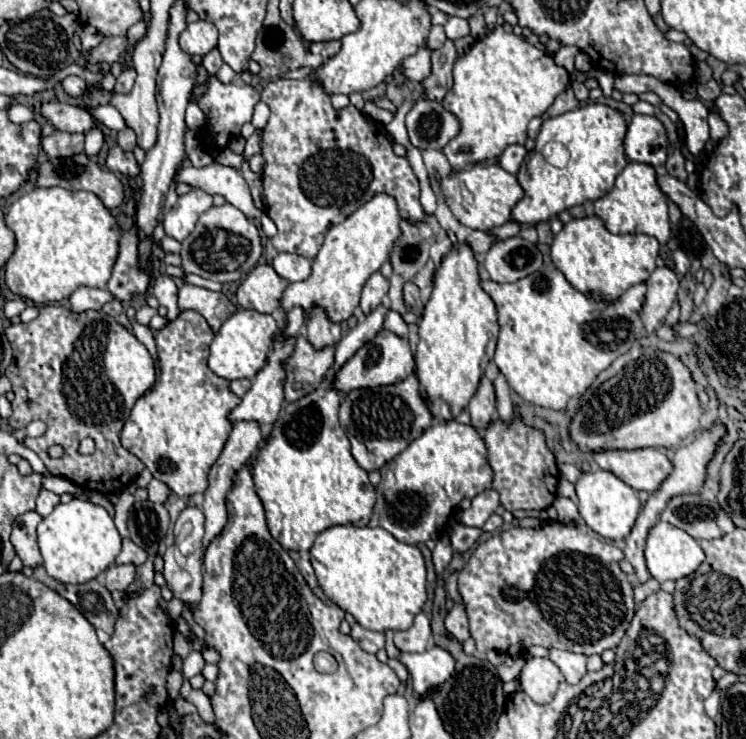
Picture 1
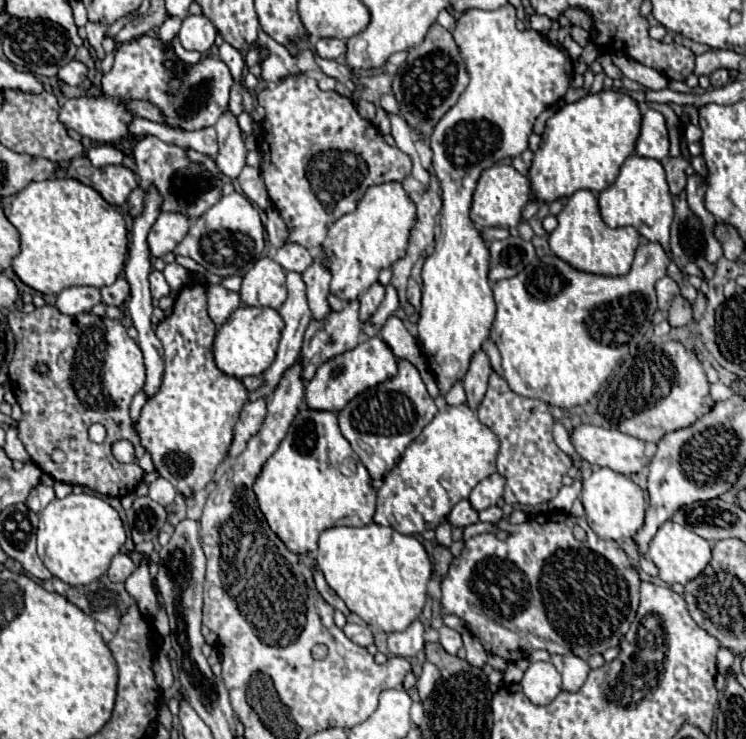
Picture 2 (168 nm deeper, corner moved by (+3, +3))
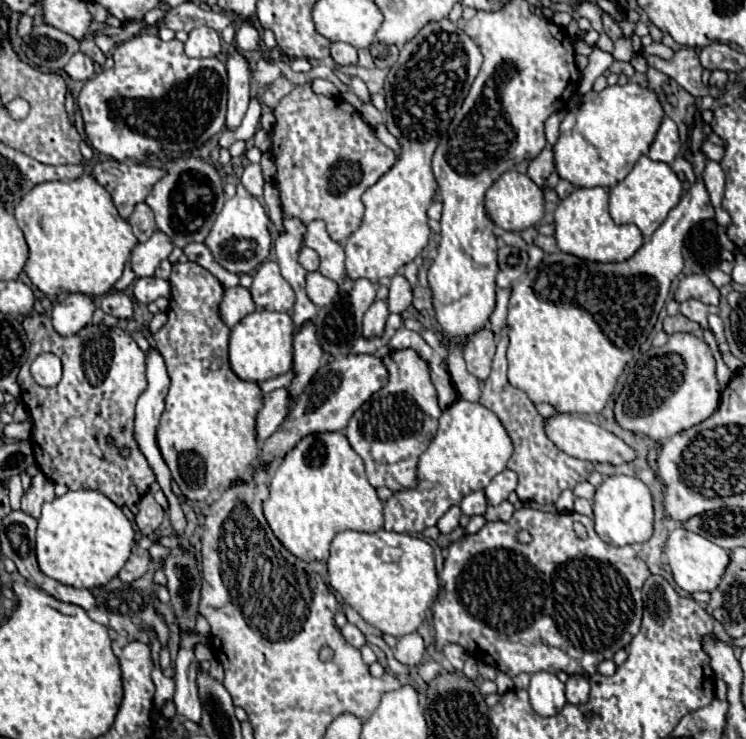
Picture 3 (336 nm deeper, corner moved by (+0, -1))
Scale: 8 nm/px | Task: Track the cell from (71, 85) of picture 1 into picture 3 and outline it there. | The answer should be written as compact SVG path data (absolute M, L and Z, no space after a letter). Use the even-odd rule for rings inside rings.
M76 52L64 68L74 80L90 80L94 76L94 62L84 52Z

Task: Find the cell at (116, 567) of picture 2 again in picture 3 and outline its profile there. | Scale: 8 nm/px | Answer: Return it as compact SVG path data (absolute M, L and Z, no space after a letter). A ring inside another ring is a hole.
M144 536L142 540L138 540L132 548L132 556L130 560L126 562L126 566L120 570L118 578L122 582L134 582L138 578L142 578L148 570L148 562L150 562L150 554L148 554L148 548L150 548L150 540Z

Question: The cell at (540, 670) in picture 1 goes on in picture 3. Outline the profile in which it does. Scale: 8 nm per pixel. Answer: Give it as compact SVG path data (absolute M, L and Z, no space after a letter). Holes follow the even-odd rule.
M536 672L536 674L532 674L530 688L528 688L532 708L540 716L558 714L566 704L564 688L566 686L552 672Z

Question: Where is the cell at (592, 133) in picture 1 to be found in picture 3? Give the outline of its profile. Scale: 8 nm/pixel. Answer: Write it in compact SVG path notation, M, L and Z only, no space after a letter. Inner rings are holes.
M628 82L592 92L582 106L570 110L560 124L560 138L554 146L556 172L578 188L616 186L634 168L638 158L648 154L664 116L656 94L640 84Z

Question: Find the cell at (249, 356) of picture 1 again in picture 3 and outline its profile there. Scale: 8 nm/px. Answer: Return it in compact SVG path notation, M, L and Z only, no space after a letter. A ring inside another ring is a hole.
M256 310L240 320L230 334L230 364L238 378L264 382L292 370L292 334L294 324L288 314Z

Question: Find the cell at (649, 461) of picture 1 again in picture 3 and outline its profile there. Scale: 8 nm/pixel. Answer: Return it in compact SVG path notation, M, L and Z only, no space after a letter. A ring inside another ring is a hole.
M556 414L546 418L546 436L568 456L580 458L580 460L590 460L590 462L608 462L608 464L624 464L630 462L634 458L634 450L620 440L618 436L614 436L612 432L600 428L598 424L592 424L588 420L582 420L580 416L572 416L572 414Z

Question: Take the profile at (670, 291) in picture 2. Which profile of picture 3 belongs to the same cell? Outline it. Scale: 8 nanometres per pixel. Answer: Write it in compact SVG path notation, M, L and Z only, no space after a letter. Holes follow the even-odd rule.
M690 274L684 280L680 280L674 298L678 302L694 298L694 300L700 300L702 304L718 306L720 290L710 282L710 278L706 274Z

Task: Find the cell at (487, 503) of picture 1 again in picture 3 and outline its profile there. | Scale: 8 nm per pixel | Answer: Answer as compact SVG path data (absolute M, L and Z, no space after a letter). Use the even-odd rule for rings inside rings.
M504 470L500 474L496 474L492 478L492 482L486 486L486 498L488 498L488 504L500 504L502 500L508 498L510 492L516 490L516 484L518 484L518 476L512 472L512 470Z

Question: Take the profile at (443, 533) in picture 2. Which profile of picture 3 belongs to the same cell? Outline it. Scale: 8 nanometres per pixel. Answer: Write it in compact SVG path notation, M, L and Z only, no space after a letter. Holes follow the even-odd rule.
M452 506L440 520L438 520L438 530L442 532L442 534L448 534L448 532L452 532L456 526L458 526L458 520L460 520L460 516L462 516L462 510L460 510L460 506Z

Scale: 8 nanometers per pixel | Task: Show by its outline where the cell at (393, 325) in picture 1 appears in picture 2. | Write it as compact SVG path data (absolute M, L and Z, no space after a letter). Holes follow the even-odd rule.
M395 314L385 322L385 326L381 330L381 338L387 342L387 346L393 350L393 354L397 358L409 360L419 370L419 374L421 374L421 378L423 378L423 382L427 386L427 392L433 398L437 398L439 388L437 388L437 382L435 382L435 378L433 378L433 374L431 374L431 370L427 366L427 358L425 358L423 350L419 348L417 340L407 332L405 324Z

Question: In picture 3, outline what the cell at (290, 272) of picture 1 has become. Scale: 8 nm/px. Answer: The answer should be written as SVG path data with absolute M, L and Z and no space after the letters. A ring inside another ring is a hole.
M302 248L302 250L300 250L300 256L298 256L298 262L300 262L308 272L314 272L314 270L318 270L318 266L320 266L320 256L318 256L312 248Z

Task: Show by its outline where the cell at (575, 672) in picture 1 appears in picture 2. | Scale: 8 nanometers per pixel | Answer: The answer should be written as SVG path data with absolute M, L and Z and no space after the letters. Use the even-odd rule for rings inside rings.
M553 654L551 662L559 670L559 674L563 676L563 688L569 692L579 690L591 670L583 658L577 658L573 654L567 654L567 656Z

